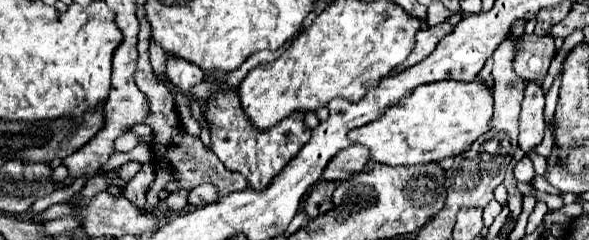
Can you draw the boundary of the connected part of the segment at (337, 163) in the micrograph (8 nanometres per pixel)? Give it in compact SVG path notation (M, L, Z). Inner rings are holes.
M352 145L332 159L322 177L326 181L346 181L354 173L364 171L368 163L370 163L370 151L366 151L366 147L362 145Z

